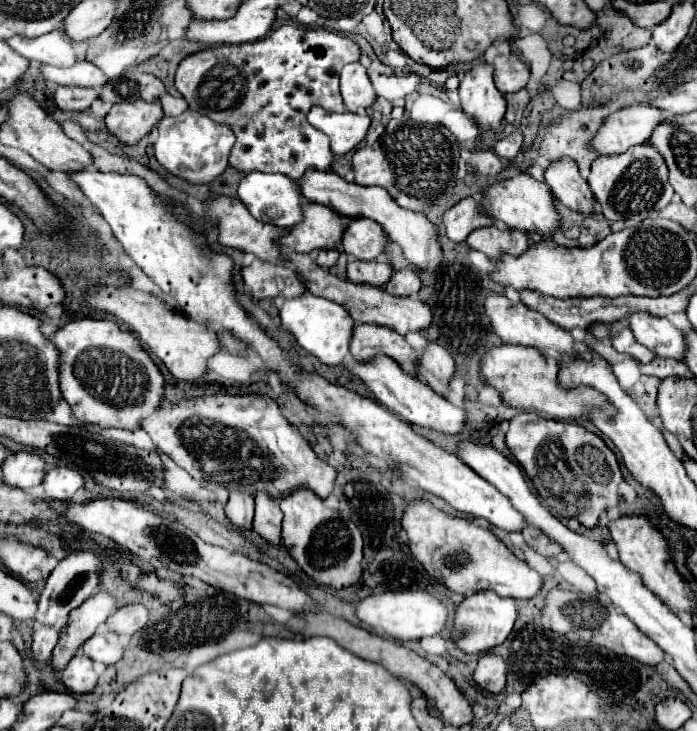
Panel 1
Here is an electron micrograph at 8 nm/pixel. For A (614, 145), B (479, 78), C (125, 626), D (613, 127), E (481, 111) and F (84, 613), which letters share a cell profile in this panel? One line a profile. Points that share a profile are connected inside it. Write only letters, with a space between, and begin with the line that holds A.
A D
B E
C
F

